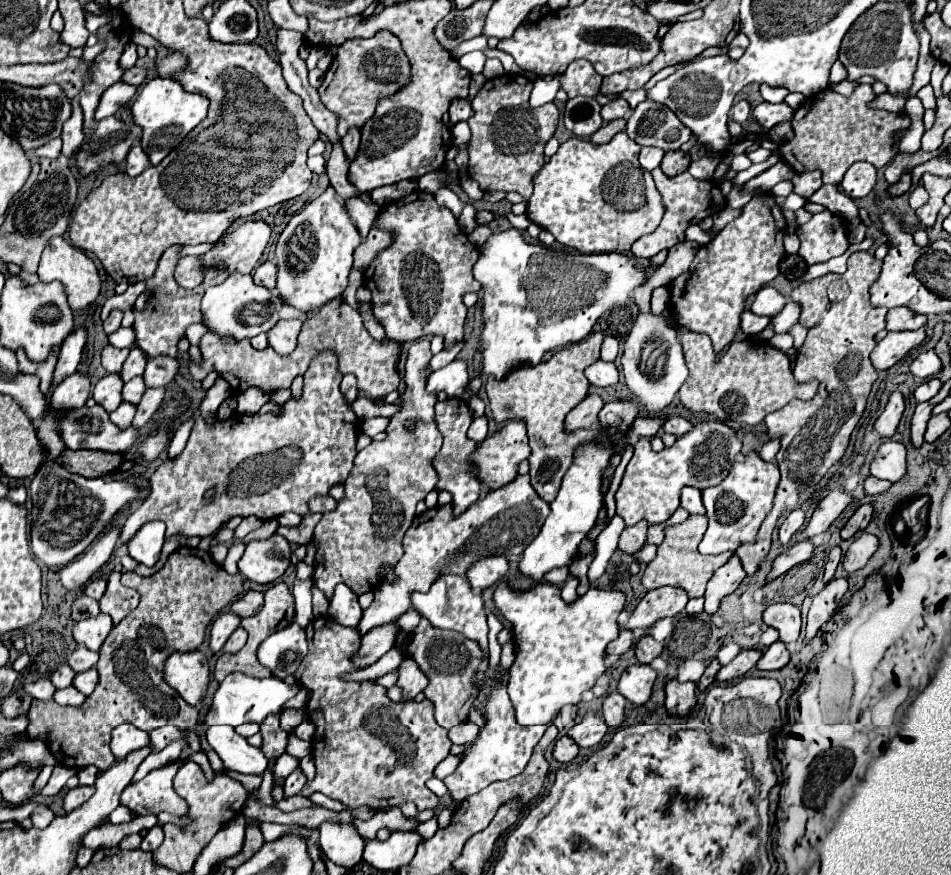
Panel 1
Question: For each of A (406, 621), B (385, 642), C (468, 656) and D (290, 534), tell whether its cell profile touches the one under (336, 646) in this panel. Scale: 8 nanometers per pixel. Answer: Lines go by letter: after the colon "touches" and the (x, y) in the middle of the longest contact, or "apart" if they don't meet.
A: apart
B: touches (356, 653)
C: touches (434, 715)
D: apart

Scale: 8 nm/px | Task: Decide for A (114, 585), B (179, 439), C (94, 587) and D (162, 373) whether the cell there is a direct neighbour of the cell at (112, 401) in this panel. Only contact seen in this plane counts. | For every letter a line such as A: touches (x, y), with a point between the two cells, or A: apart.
A: apart
B: apart
C: apart
D: apart

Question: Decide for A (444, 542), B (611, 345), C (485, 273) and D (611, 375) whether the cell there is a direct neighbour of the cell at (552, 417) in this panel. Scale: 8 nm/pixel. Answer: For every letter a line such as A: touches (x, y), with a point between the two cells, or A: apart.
A: touches (536, 491)
B: touches (600, 347)
C: touches (512, 371)
D: touches (587, 368)

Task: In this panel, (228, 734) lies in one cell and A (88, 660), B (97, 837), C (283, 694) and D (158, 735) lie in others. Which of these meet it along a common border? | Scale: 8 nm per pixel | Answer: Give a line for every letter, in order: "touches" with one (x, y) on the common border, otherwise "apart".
A: apart
B: apart
C: touches (220, 724)
D: apart

